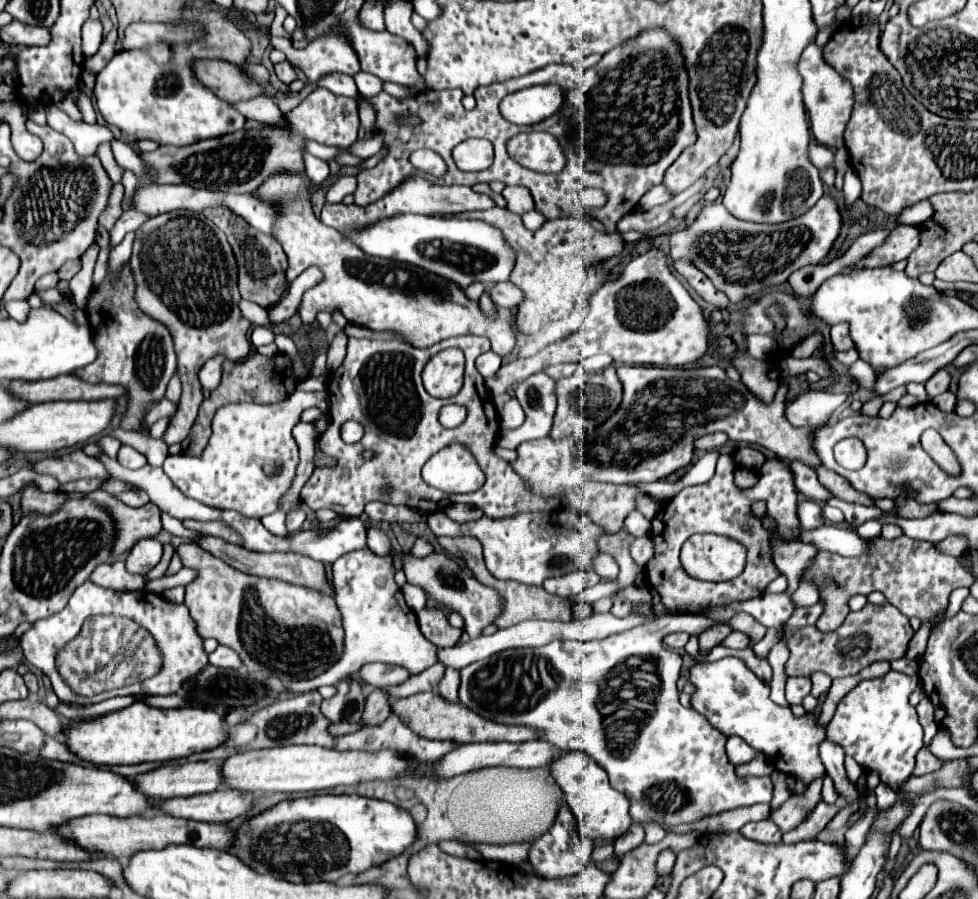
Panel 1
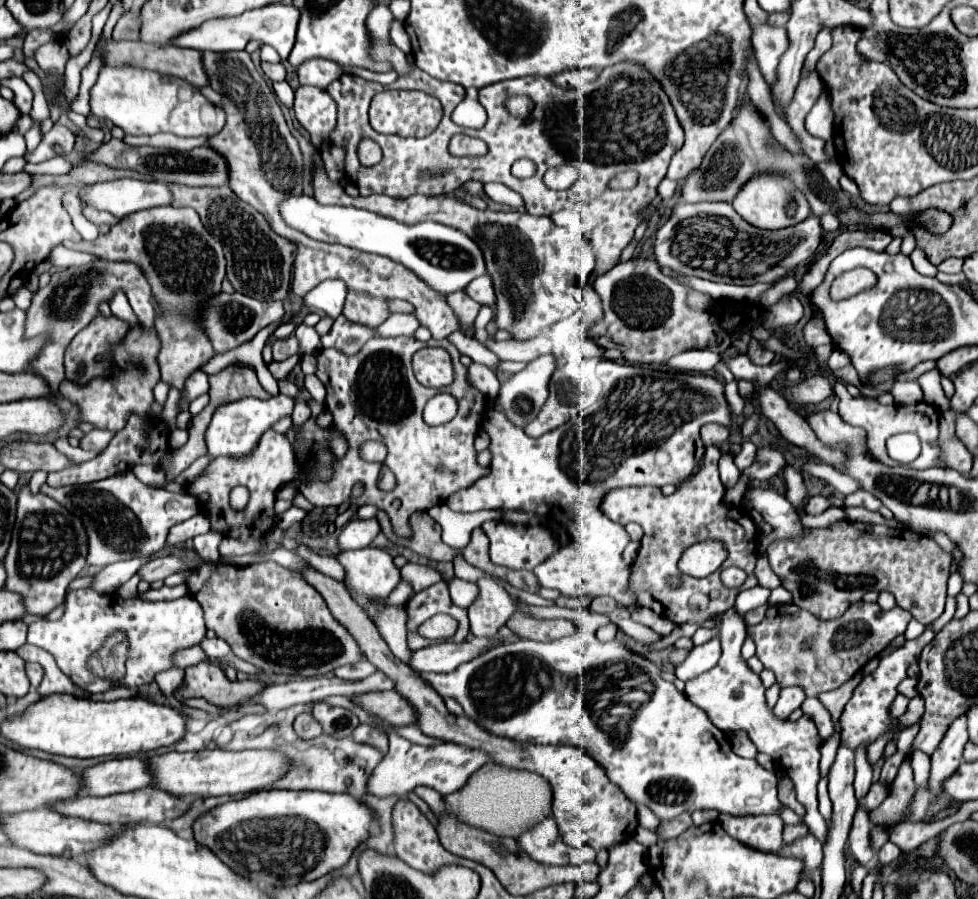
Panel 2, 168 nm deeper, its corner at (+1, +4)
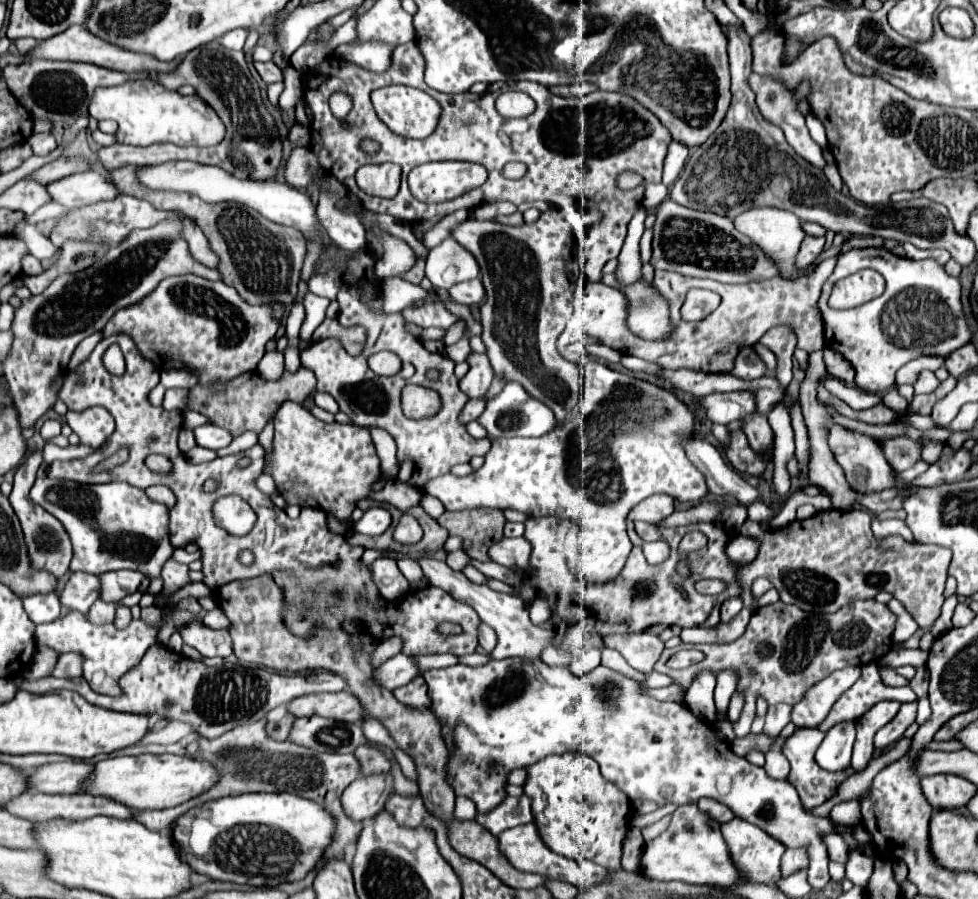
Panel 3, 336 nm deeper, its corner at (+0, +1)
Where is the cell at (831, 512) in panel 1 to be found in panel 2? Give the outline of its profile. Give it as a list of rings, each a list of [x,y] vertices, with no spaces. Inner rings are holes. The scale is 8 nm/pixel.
[[[809,496],[807,504],[805,504],[805,512],[807,514],[823,514],[829,506],[831,506],[831,502],[825,496]]]

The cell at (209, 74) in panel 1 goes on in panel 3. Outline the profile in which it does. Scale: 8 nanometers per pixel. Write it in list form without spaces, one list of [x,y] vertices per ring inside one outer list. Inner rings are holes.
[[[74,25],[68,27],[64,33],[58,33],[50,39],[40,41],[32,51],[30,51],[32,59],[56,59],[56,61],[84,61],[84,63],[94,63],[100,67],[110,67],[110,69],[118,69],[118,71],[172,71],[180,59],[176,59],[174,63],[162,63],[158,59],[150,59],[150,55],[134,55],[132,51],[122,51],[120,47],[110,47],[108,43],[102,43],[100,39],[96,39],[94,35],[90,35],[90,31],[86,31],[84,25]]]

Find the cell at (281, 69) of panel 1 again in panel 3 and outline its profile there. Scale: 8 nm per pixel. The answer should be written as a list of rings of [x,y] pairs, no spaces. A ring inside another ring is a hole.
[[[268,61],[268,63],[254,63],[254,67],[256,67],[256,71],[260,73],[260,77],[262,77],[264,83],[282,81],[282,71],[280,71],[272,61]]]

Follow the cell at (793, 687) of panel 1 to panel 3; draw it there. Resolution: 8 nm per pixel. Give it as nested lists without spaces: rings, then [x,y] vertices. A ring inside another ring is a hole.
[[[780,703],[780,705],[768,707],[766,723],[764,723],[764,733],[770,735],[770,737],[776,737],[788,723],[790,723],[790,705]]]

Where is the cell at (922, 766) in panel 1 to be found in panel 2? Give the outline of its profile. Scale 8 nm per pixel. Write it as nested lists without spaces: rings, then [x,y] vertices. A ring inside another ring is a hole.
[[[911,758],[903,760],[897,778],[891,784],[889,796],[883,800],[883,804],[875,810],[871,810],[871,822],[873,824],[897,824],[901,816],[905,816],[905,808],[909,808],[909,800],[913,800],[913,768]]]

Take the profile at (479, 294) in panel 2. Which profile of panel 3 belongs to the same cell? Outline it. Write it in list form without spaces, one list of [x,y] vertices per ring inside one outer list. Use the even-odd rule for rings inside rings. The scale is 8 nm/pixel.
[[[480,279],[464,281],[464,283],[458,283],[458,285],[450,287],[450,295],[458,303],[474,305],[474,303],[482,303],[484,301],[484,287],[482,287]]]

